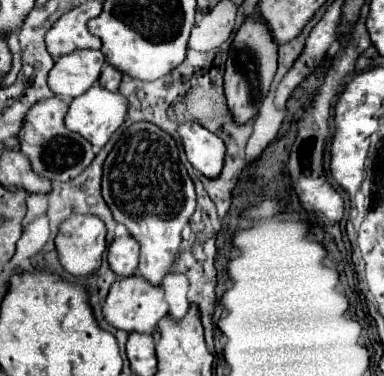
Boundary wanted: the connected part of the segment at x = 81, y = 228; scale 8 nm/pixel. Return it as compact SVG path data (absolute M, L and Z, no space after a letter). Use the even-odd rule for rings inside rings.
M76 214L60 224L58 258L72 276L88 276L100 268L106 250L106 226L98 216Z

